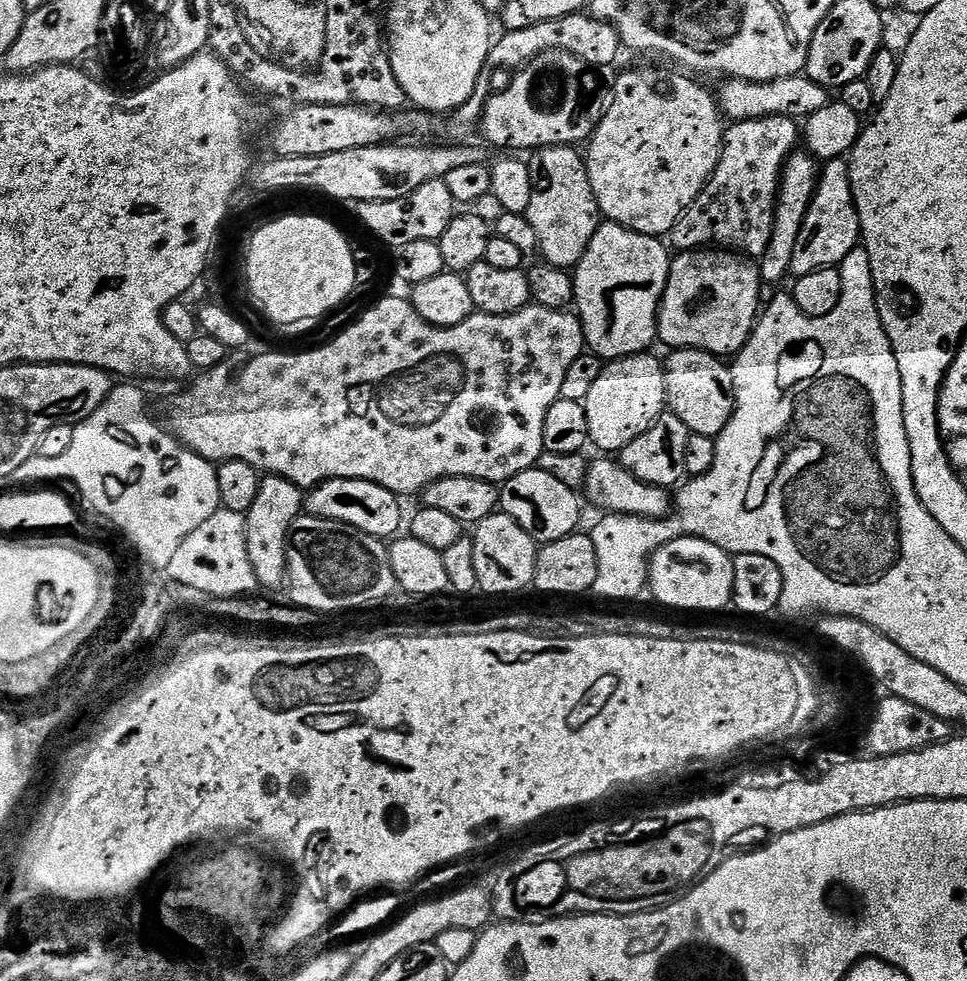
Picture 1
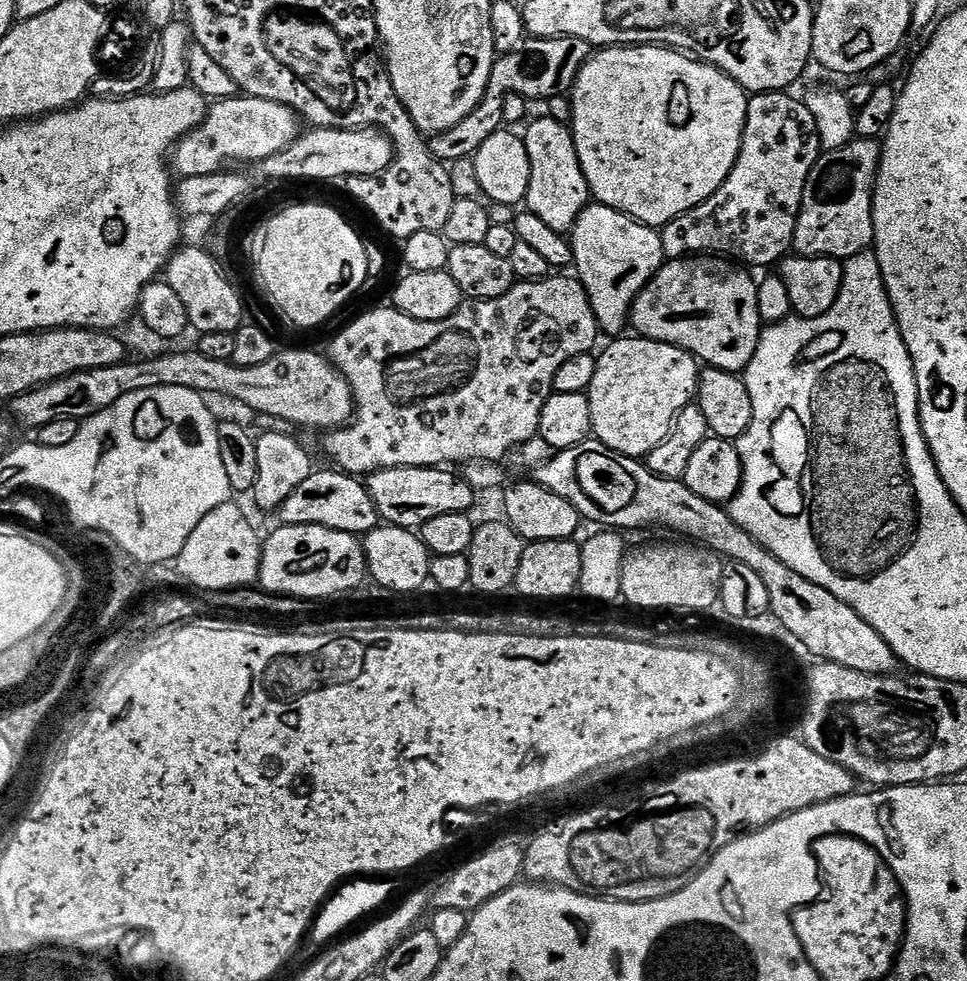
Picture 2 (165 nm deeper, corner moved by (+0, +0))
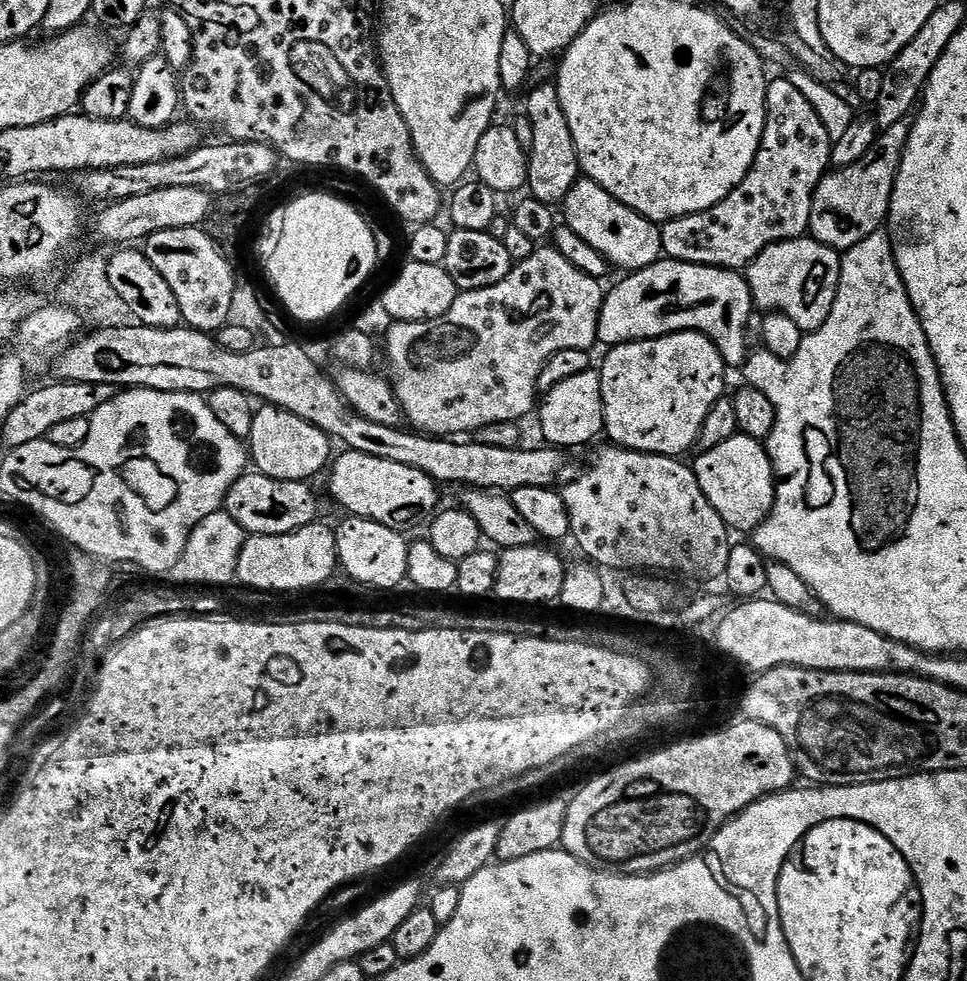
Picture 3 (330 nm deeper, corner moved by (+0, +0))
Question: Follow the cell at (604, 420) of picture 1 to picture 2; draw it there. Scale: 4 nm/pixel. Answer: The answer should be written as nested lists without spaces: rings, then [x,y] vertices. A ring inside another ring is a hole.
[[[624,338],[613,339],[616,341],[604,353],[599,353],[594,382],[590,382],[586,393],[590,402],[592,436],[618,454],[646,458],[658,442],[668,437],[672,425],[680,417],[680,411],[697,399],[702,368],[696,357],[673,344],[643,338],[620,339]]]

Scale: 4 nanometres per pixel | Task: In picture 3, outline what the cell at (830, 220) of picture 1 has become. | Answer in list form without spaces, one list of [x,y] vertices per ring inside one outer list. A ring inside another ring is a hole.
[[[911,119],[894,123],[894,126],[877,135],[874,146],[870,146],[861,160],[827,172],[814,194],[814,206],[810,214],[811,239],[837,250],[847,250],[858,246],[862,238],[870,238],[870,234],[885,227],[894,182],[911,129]]]

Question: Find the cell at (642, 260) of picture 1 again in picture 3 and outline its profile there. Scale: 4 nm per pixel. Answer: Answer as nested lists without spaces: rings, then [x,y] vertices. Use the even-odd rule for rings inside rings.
[[[587,178],[577,180],[570,194],[566,194],[562,211],[566,227],[574,230],[574,234],[579,234],[587,244],[594,246],[594,250],[601,252],[613,269],[624,268],[625,273],[637,272],[664,256],[661,225],[647,220],[642,214],[630,210],[630,206],[618,202],[618,198],[606,194],[598,182]]]

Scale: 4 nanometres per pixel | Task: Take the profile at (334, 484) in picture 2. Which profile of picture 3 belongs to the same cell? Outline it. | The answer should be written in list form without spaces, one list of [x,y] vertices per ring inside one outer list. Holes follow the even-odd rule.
[[[252,470],[230,486],[223,511],[228,512],[248,536],[285,536],[321,519],[320,500],[312,486],[303,480],[279,480]]]

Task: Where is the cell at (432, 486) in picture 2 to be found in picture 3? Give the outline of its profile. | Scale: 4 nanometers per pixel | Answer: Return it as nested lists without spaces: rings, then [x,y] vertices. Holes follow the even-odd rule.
[[[344,450],[341,453],[331,461],[328,488],[349,517],[361,516],[363,520],[373,520],[387,528],[405,530],[419,520],[427,521],[437,511],[441,489],[435,480],[422,474],[422,470],[361,452]]]

